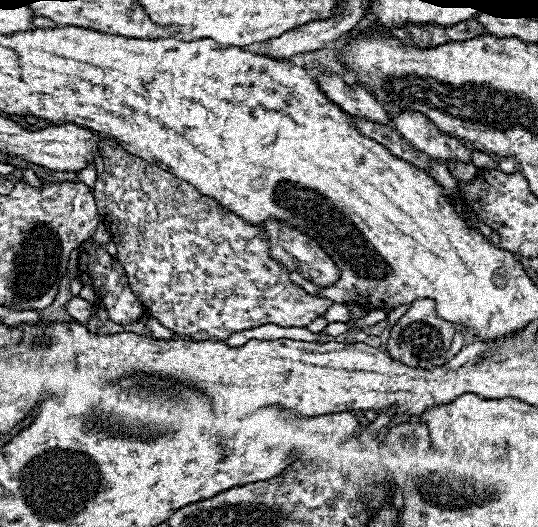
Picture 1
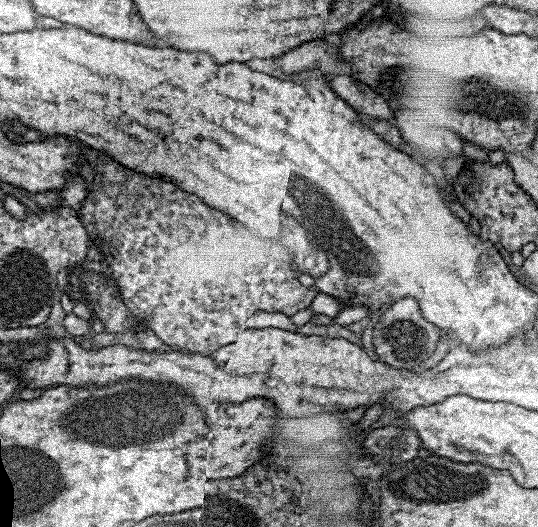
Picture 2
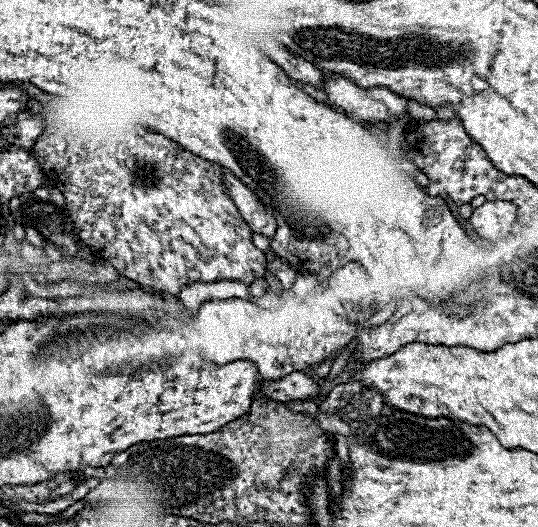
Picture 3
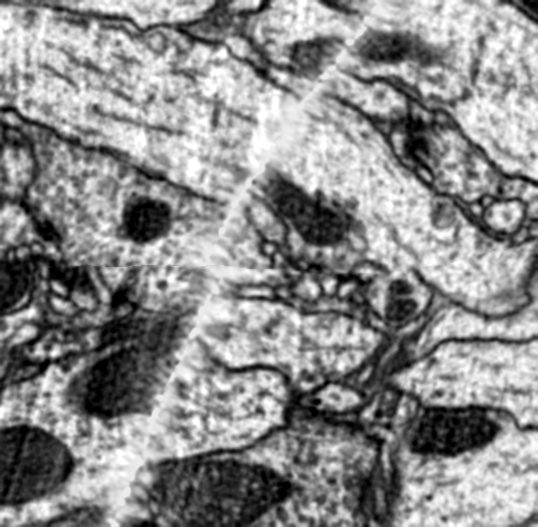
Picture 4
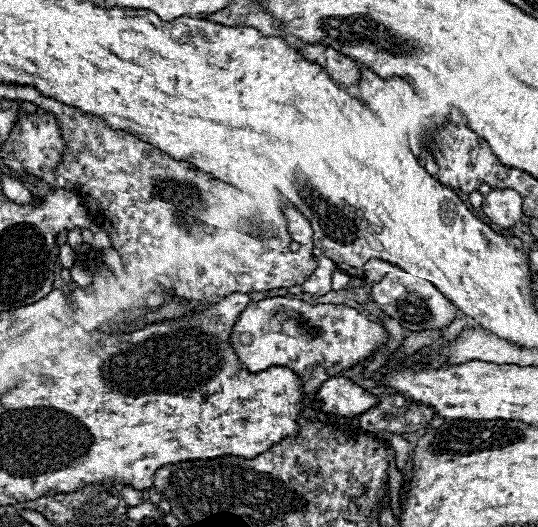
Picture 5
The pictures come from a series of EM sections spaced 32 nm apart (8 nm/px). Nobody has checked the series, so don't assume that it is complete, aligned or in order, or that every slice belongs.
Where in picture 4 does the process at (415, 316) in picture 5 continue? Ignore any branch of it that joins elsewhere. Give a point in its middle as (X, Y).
(395, 291)

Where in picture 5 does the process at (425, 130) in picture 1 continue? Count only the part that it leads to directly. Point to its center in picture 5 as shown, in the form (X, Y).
(395, 106)

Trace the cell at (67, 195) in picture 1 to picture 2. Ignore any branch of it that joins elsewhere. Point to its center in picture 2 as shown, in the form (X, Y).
(9, 266)

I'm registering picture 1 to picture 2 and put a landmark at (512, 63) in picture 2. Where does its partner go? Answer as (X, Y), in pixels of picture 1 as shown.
(509, 67)

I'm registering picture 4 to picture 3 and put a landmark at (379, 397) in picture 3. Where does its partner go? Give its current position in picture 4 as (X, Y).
(417, 397)

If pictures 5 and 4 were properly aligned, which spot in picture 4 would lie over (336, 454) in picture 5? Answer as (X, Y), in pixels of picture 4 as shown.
(333, 445)

